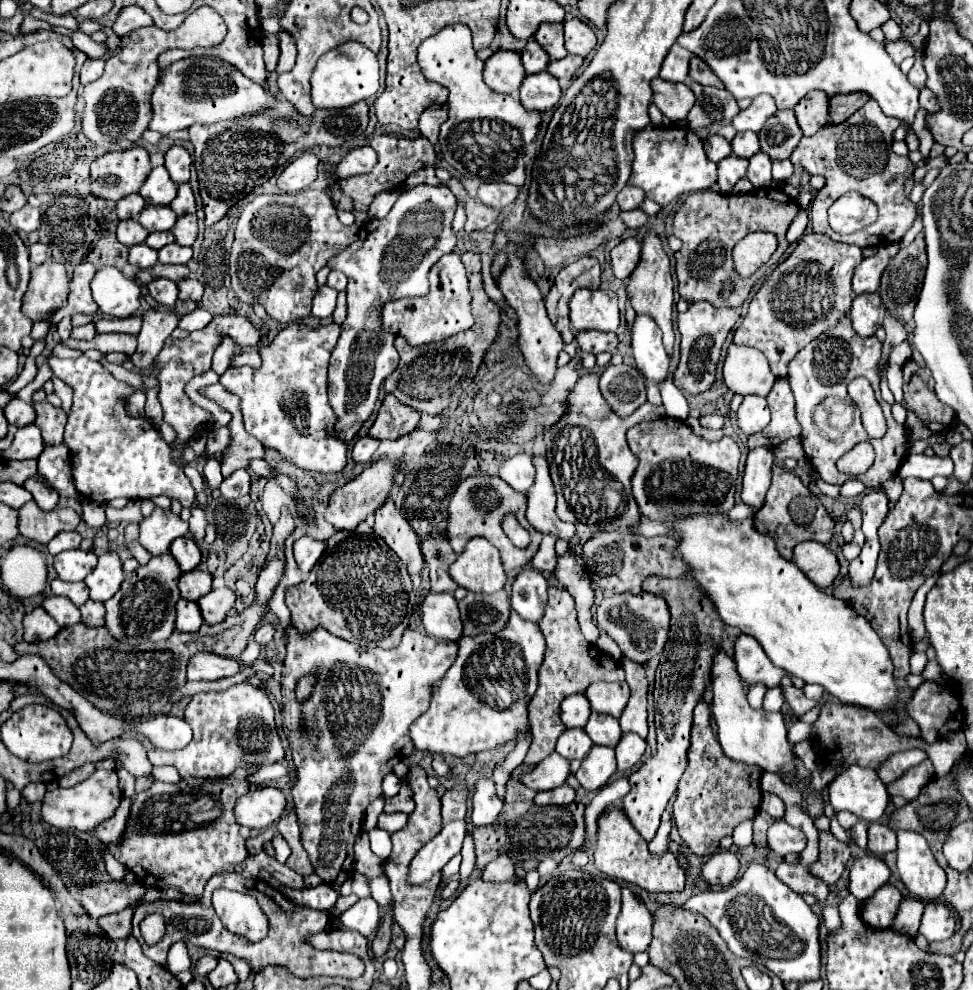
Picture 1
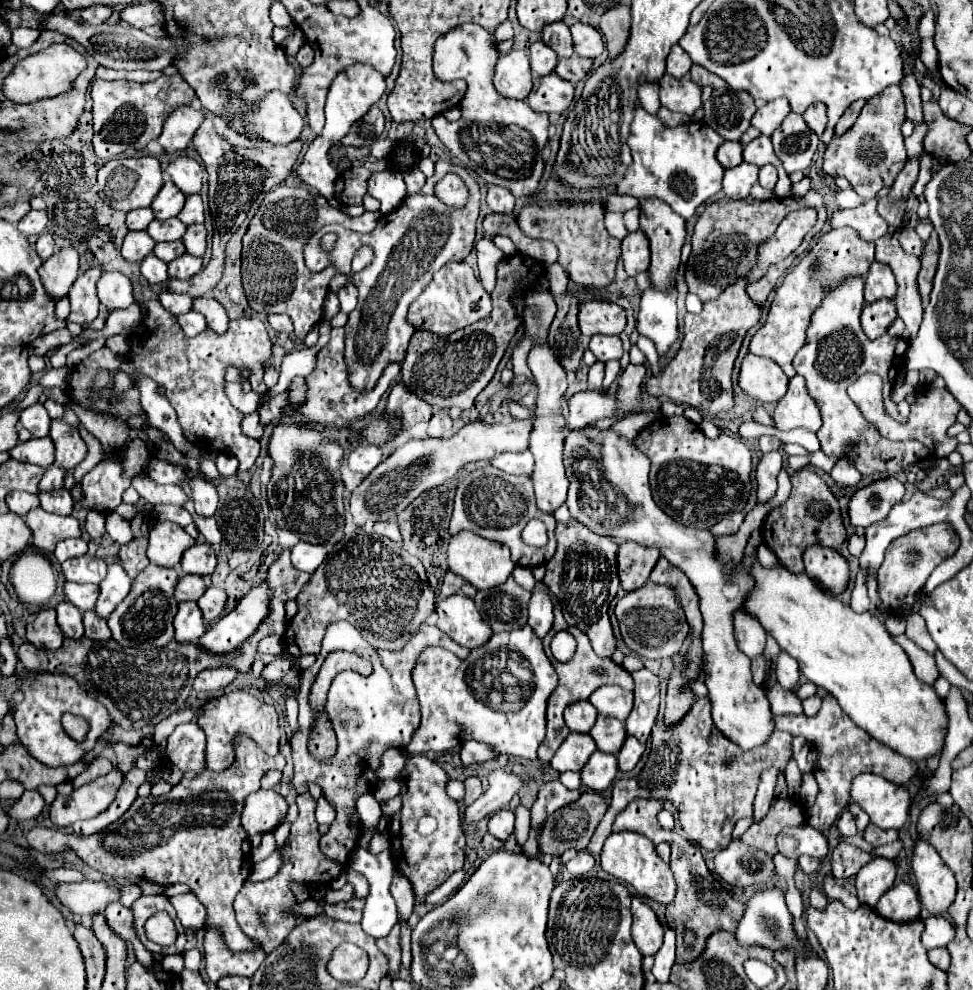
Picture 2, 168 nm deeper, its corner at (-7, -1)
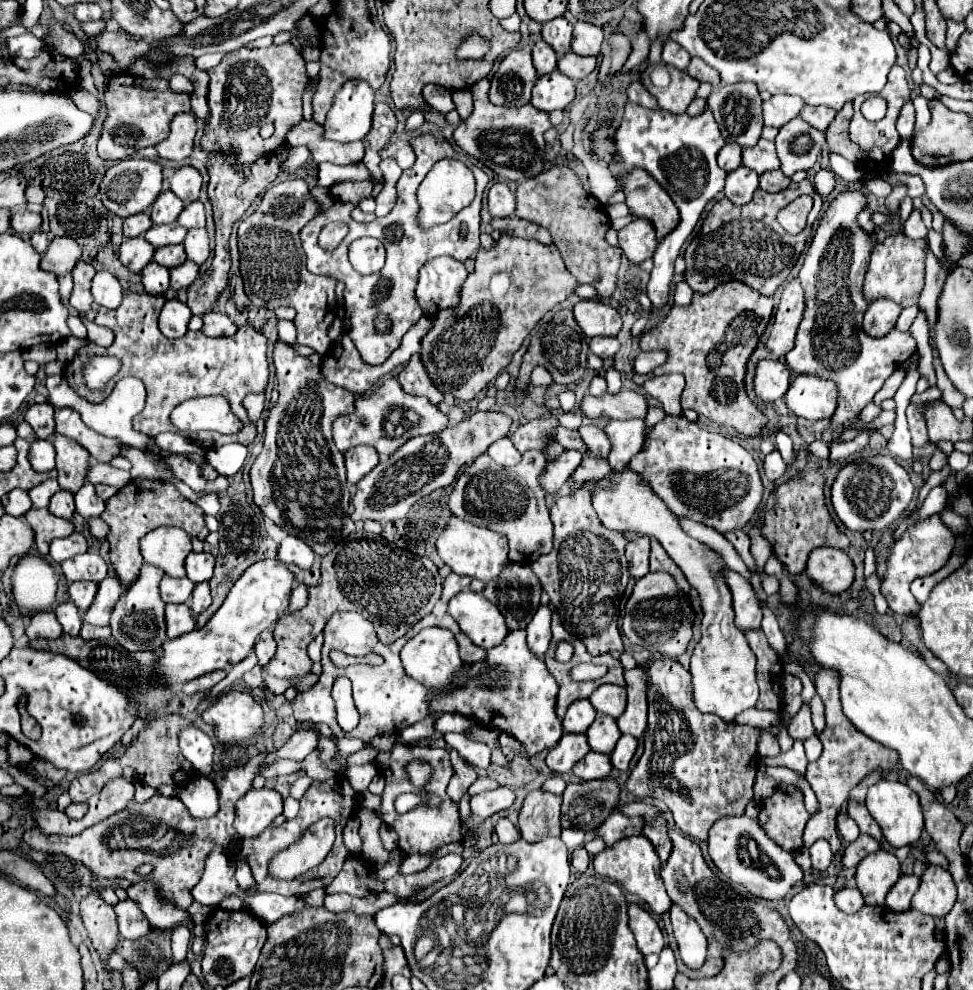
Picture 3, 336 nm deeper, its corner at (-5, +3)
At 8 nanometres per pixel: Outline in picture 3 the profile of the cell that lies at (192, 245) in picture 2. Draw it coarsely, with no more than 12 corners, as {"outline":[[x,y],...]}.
{"outline":[[189,229],[183,245],[197,265],[209,257],[205,229]]}

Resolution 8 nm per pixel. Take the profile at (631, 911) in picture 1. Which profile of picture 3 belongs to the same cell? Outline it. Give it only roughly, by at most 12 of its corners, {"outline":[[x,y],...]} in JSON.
{"outline":[[639,903],[629,905],[629,929],[643,955],[665,941],[657,921]]}

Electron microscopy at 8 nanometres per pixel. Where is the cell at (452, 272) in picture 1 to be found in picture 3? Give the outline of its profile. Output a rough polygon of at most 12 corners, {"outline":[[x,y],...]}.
{"outline":[[451,257],[419,271],[417,303],[425,315],[461,305],[467,269]]}

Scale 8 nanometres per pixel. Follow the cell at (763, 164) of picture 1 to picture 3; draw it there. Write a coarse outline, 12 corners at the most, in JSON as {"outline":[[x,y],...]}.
{"outline":[[765,171],[759,175],[759,187],[769,193],[783,191],[791,179],[781,171]]}

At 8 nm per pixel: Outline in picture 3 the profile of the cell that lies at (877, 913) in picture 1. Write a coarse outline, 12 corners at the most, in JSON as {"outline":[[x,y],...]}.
{"outline":[[903,875],[891,887],[885,907],[911,909],[911,897],[919,889],[917,875]]}

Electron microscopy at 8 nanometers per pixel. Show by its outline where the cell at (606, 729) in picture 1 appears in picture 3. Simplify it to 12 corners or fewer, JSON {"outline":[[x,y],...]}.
{"outline":[[609,715],[587,729],[593,751],[611,753],[621,737]]}

